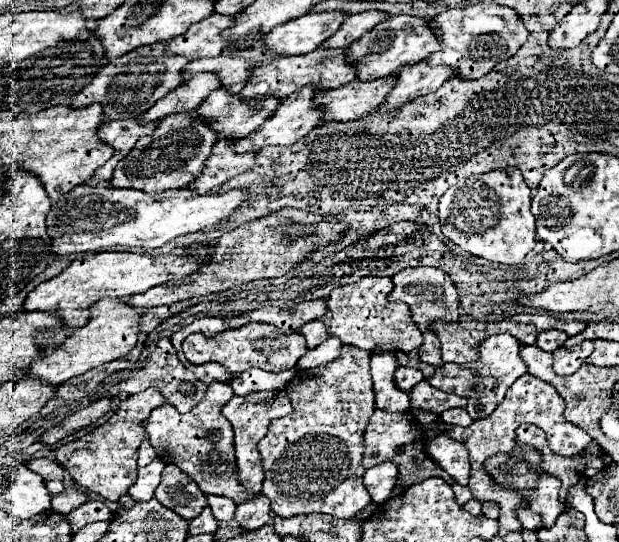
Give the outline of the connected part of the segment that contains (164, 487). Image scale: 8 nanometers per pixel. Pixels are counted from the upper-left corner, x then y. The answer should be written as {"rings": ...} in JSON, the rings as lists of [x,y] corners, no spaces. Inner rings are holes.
{"rings":[[[166,464],[162,480],[154,492],[154,498],[162,506],[174,510],[176,514],[188,520],[196,518],[200,510],[206,506],[204,494],[198,488],[198,484],[174,464]]]}

